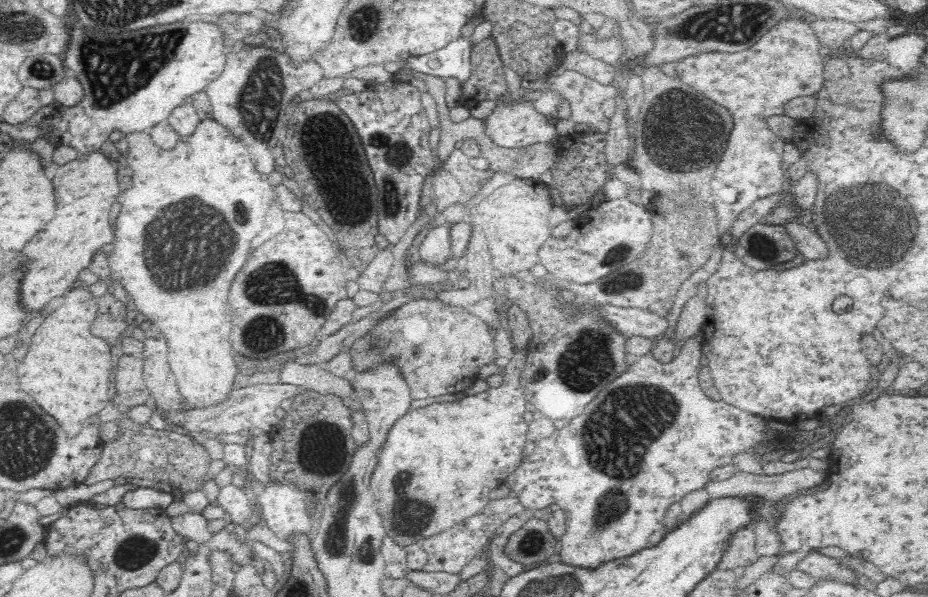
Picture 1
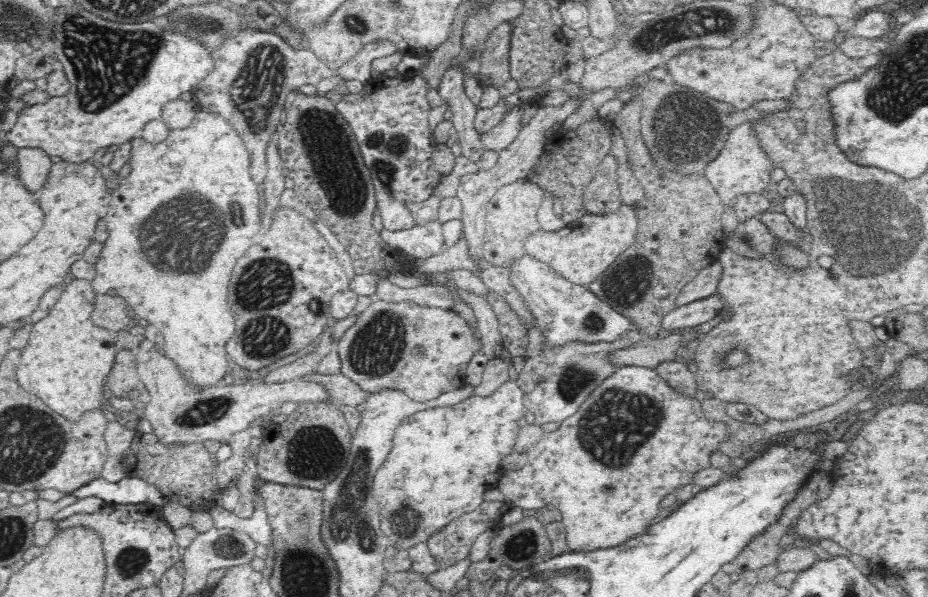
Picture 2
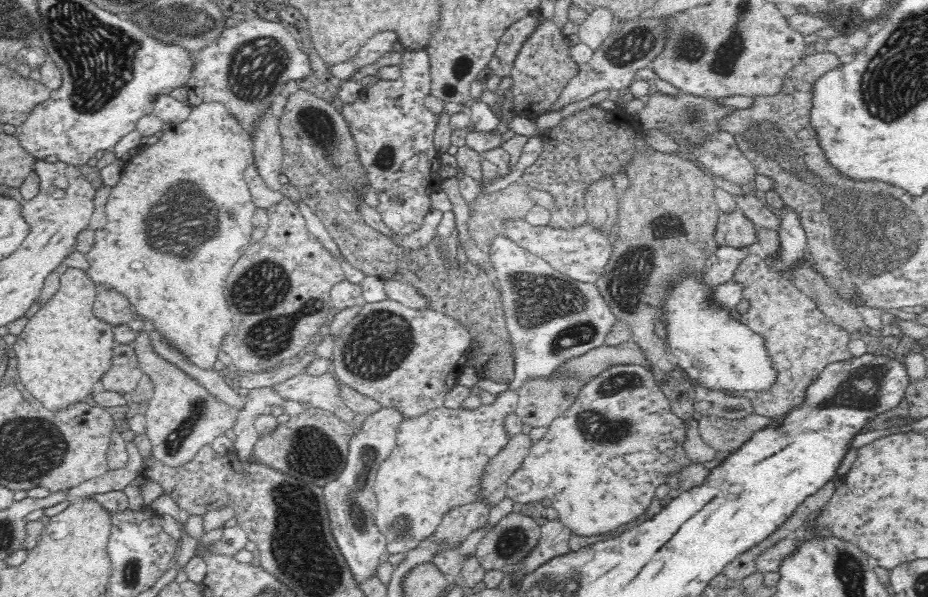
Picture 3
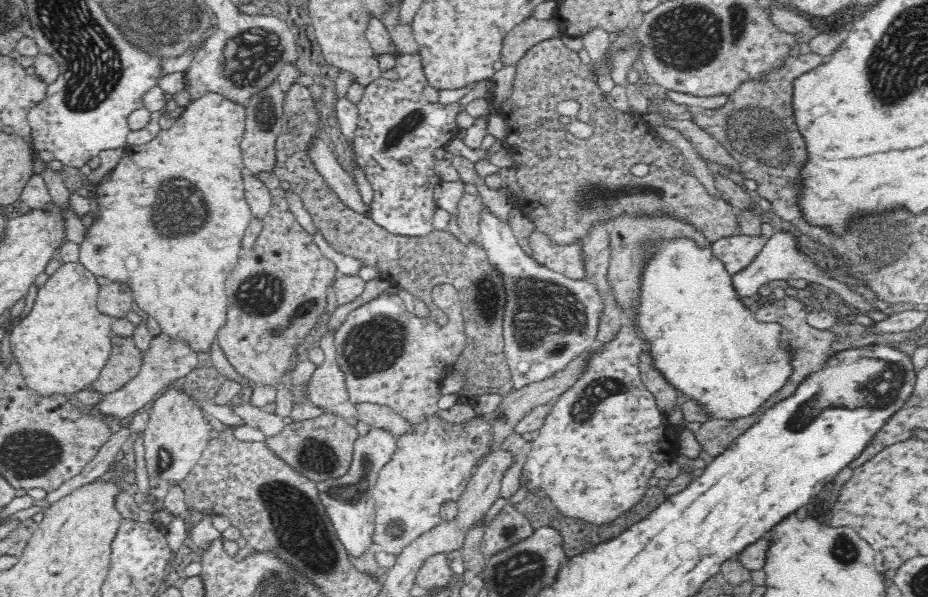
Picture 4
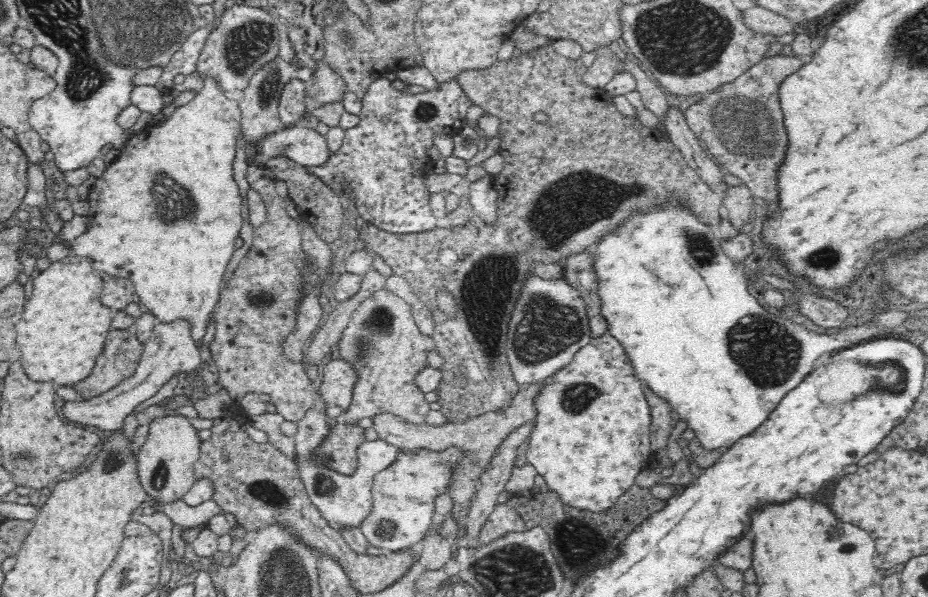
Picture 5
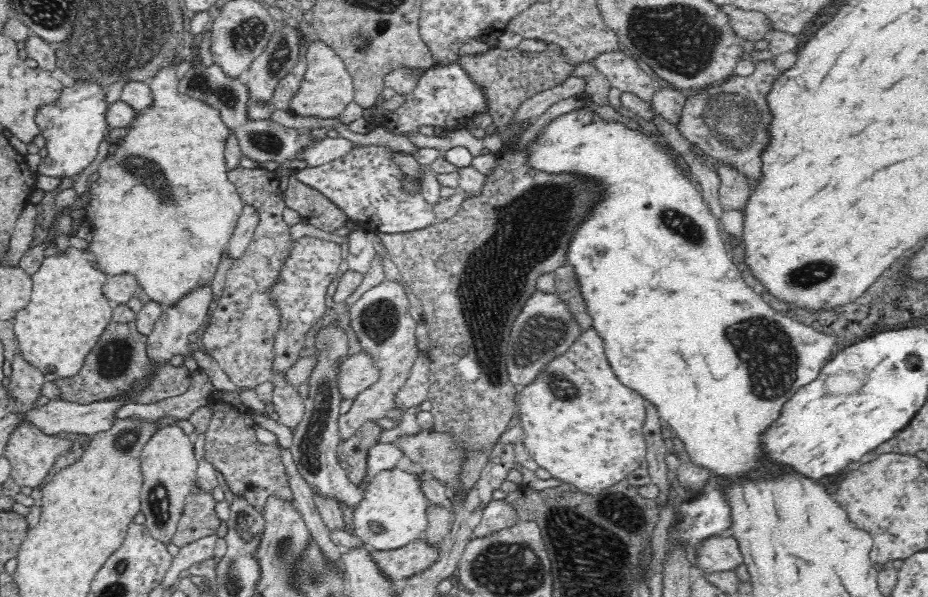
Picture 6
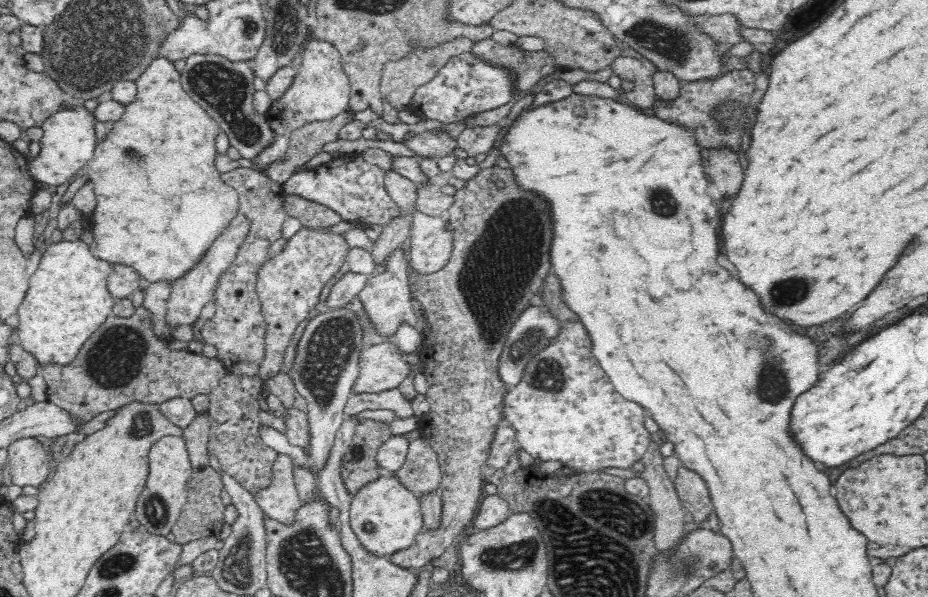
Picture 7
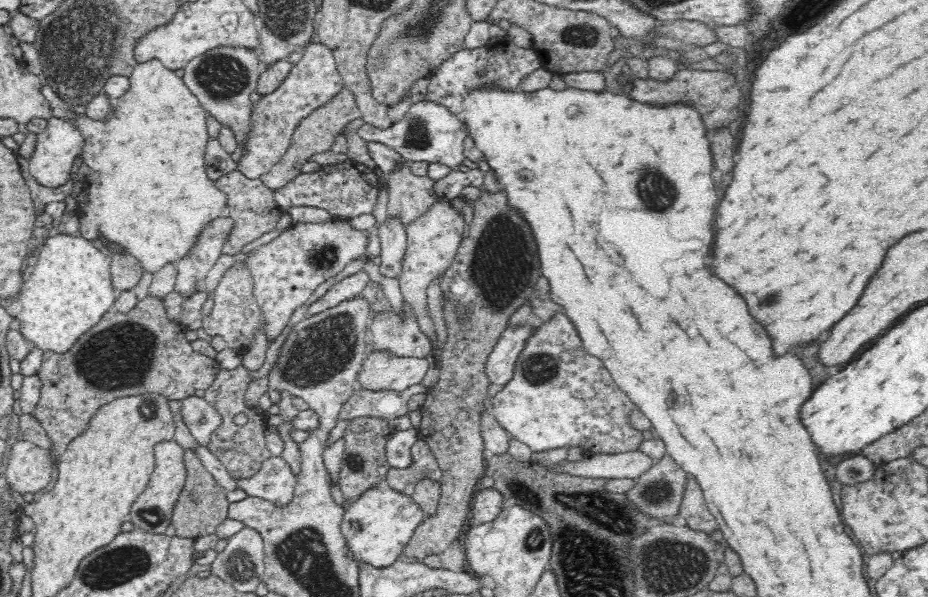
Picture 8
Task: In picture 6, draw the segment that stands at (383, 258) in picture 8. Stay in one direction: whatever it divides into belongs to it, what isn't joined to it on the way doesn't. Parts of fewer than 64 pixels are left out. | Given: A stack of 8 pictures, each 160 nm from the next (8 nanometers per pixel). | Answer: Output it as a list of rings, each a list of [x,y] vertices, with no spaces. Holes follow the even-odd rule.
[[[384,280],[382,284],[370,288],[350,307],[350,328],[362,348],[361,352],[370,357],[374,369],[380,373],[378,380],[370,388],[362,390],[347,413],[338,419],[340,438],[348,440],[356,434],[368,420],[390,418],[401,423],[404,420],[404,409],[398,405],[397,399],[401,389],[410,377],[416,360],[423,355],[418,349],[416,326],[419,322],[410,314],[410,303],[404,286],[397,281]]]

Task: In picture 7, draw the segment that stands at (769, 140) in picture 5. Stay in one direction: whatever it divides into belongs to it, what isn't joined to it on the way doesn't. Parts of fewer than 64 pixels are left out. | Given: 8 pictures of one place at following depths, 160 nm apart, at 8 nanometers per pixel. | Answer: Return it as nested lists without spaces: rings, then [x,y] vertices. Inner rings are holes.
[[[751,66],[724,72],[712,80],[681,83],[680,96],[668,103],[657,99],[653,114],[664,122],[691,130],[695,143],[704,153],[727,148],[736,156],[748,156],[748,144],[752,144],[752,124],[756,124],[756,112],[760,110],[754,78],[759,70],[757,66]]]

